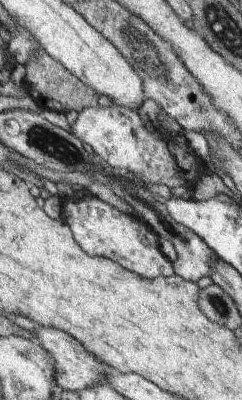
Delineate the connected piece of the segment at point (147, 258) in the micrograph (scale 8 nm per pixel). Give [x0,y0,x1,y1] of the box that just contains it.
[61,196,175,279]

